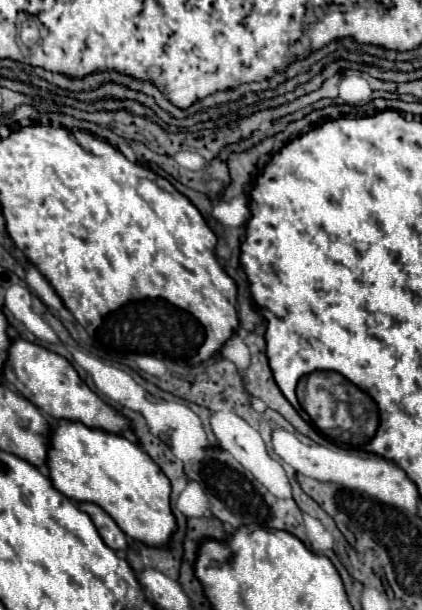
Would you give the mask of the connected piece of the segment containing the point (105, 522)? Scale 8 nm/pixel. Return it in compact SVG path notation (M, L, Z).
M79 503L79 509L85 511L85 513L93 519L93 523L95 523L101 539L103 539L111 549L121 551L121 549L127 547L127 537L125 537L125 533L117 527L117 523L115 523L99 505L95 505L95 503Z

